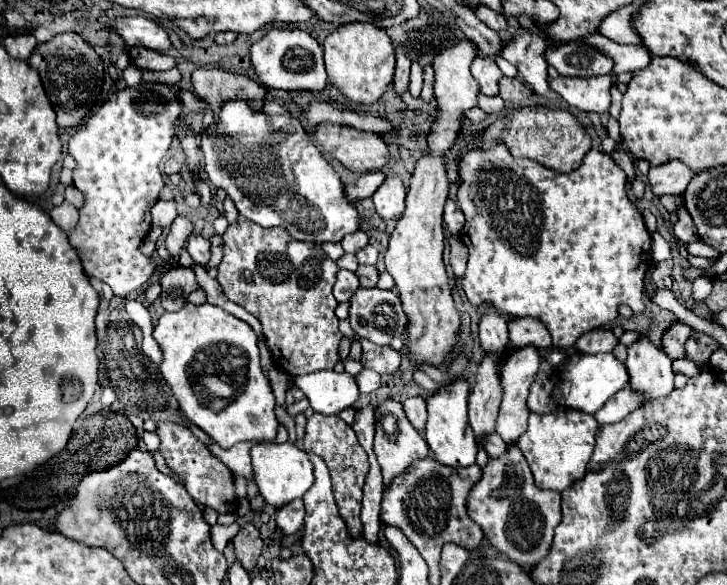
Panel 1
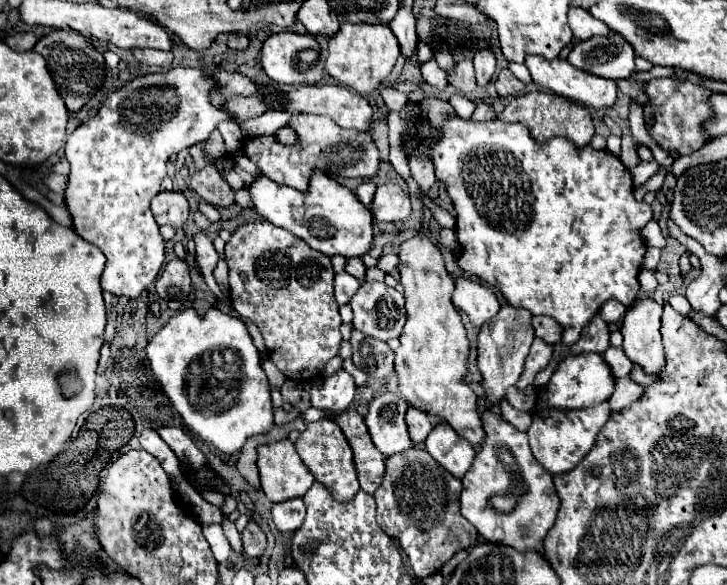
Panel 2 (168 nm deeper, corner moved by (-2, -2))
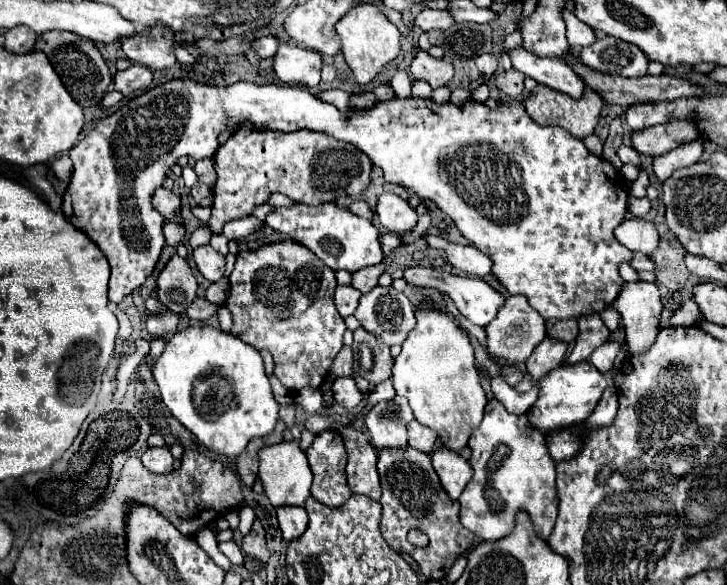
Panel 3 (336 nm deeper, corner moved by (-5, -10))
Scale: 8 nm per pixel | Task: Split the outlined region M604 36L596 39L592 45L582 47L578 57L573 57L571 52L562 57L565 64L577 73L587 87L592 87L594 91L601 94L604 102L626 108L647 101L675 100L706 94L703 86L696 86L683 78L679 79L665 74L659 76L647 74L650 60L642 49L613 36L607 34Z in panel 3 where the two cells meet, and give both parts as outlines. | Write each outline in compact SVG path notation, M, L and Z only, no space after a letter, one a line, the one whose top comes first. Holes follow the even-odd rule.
M607 34L592 45L582 47L580 61L591 69L637 79L647 74L649 56L633 43L622 41Z
M571 52L566 53L562 59L565 61L565 64L577 73L577 76L584 81L587 87L592 87L594 91L599 92L604 102L612 106L619 105L622 108L626 108L637 103L646 103L647 101L675 100L681 97L686 98L688 96L702 96L706 94L703 86L696 86L683 78L679 79L678 77L670 77L665 74L659 76L646 74L641 78L630 79L621 75L611 75L591 69L588 65L584 65L579 57L573 57Z

